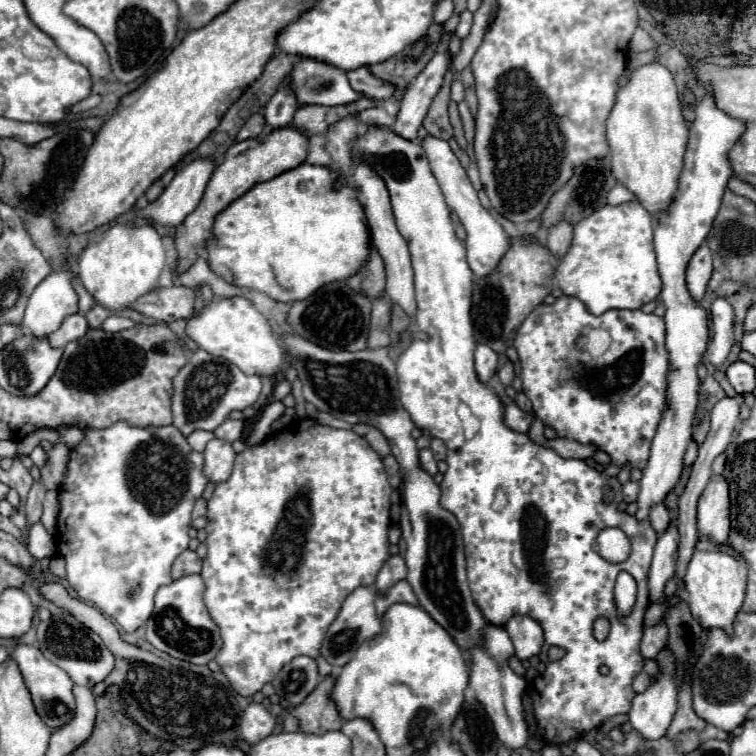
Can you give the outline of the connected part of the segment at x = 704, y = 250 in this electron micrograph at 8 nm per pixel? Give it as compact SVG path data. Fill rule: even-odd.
M703 244L693 254L693 258L689 260L689 266L687 266L687 286L695 300L703 298L703 294L707 290L707 282L711 278L711 272L713 272L711 250L709 250L709 246Z

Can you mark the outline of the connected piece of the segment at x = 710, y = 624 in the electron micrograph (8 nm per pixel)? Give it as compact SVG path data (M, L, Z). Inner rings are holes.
M699 536L693 558L687 566L685 574L685 590L687 590L687 604L691 614L699 620L699 624L709 628L723 628L731 634L733 620L741 610L747 586L747 562L741 552L733 550L729 544L715 544L713 540Z

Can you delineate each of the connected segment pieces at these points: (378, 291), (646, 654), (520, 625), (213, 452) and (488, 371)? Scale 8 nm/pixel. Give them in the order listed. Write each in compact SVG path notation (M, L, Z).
M371 246L369 260L365 262L365 266L357 274L353 274L347 280L347 286L353 290L365 290L365 294L371 298L377 298L383 294L383 290L385 290L385 268L383 268L383 258L377 254L377 248Z
M661 620L657 626L645 628L645 634L641 638L641 656L643 658L655 658L657 652L667 644L667 626Z
M513 616L507 624L505 630L509 632L513 646L515 646L515 654L519 660L527 660L535 654L539 654L541 646L543 646L543 628L537 620L529 618L529 616Z
M213 438L205 452L205 476L211 482L223 482L229 478L231 470L233 470L233 462L235 462L235 450L231 446L231 442L221 442L221 438Z
M479 344L475 350L475 370L481 382L489 382L489 378L497 372L497 352L485 344Z

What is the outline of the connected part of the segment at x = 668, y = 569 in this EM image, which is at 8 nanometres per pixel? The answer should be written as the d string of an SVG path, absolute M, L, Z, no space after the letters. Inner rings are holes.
M671 520L667 530L659 534L659 540L655 544L651 572L649 572L649 600L655 602L663 596L665 582L675 576L675 564L677 564L677 520Z

